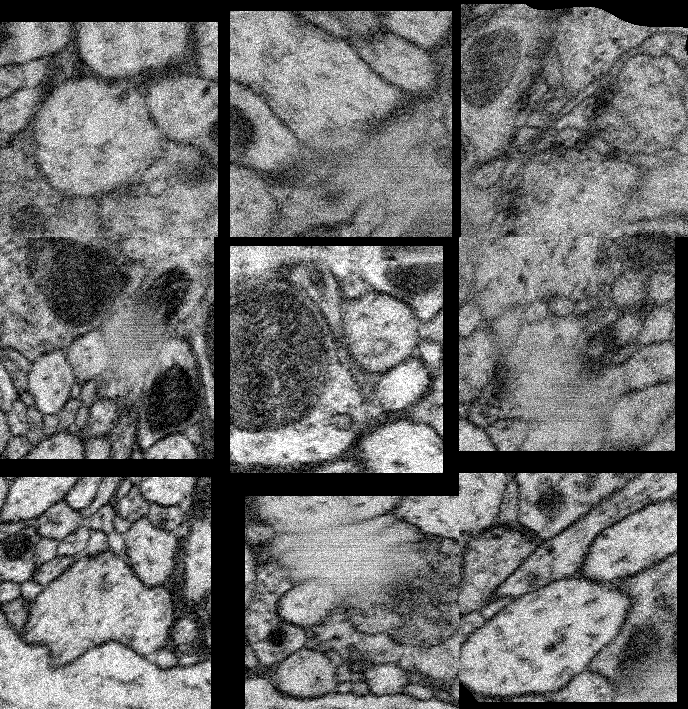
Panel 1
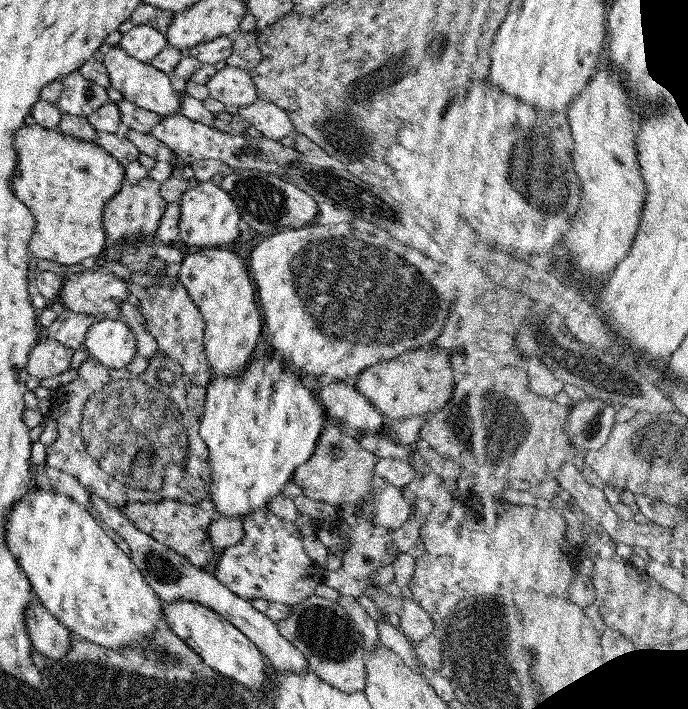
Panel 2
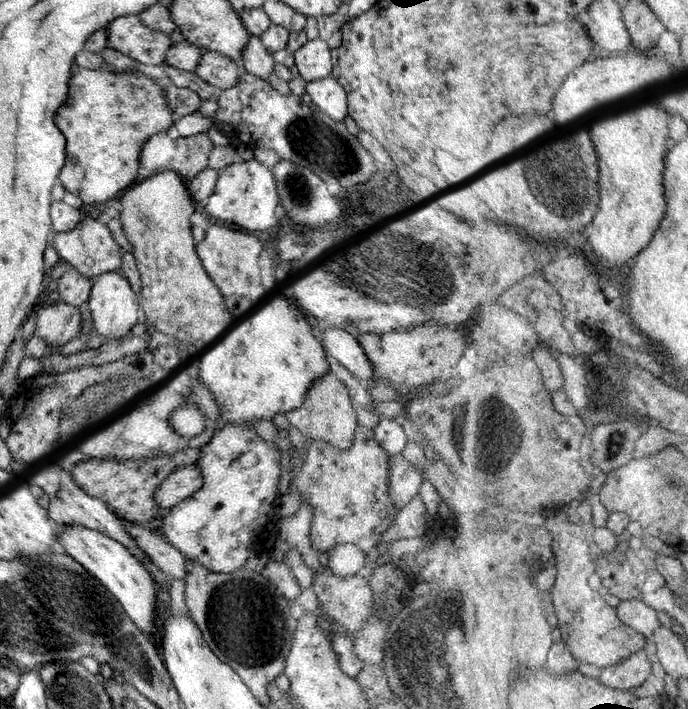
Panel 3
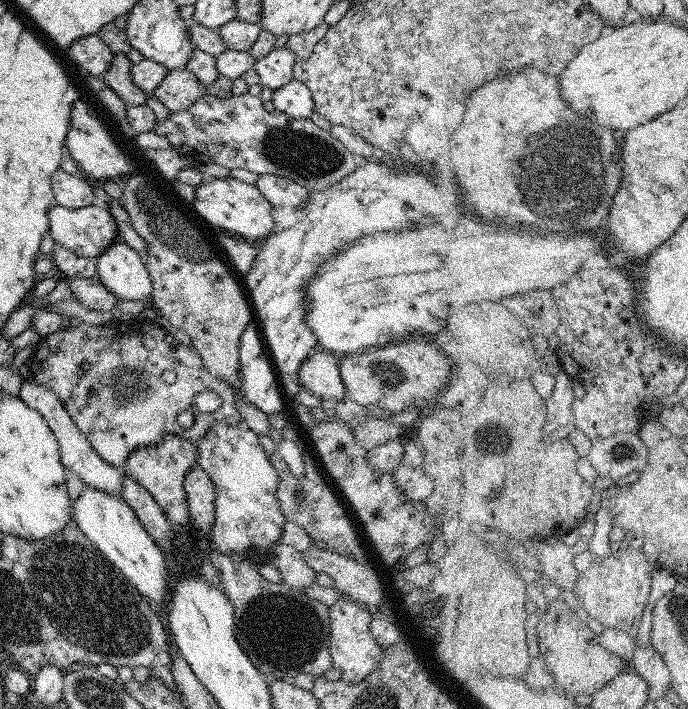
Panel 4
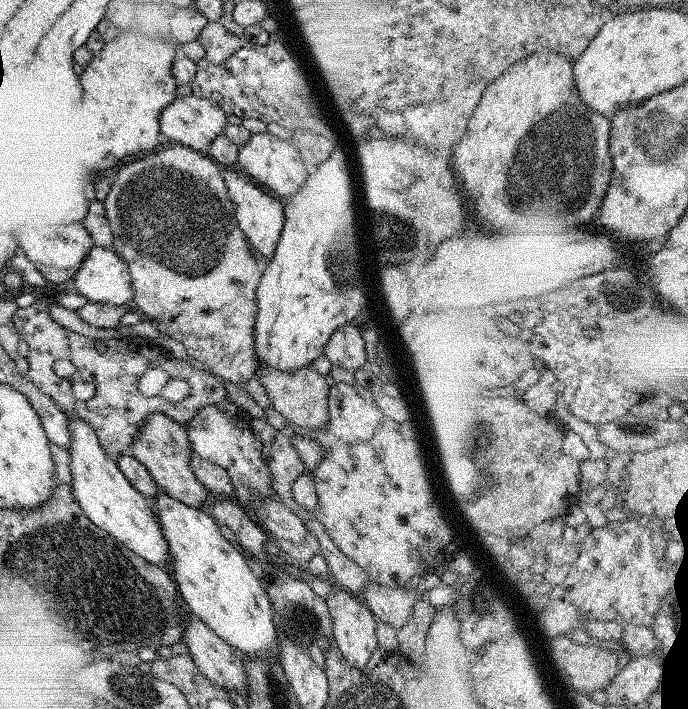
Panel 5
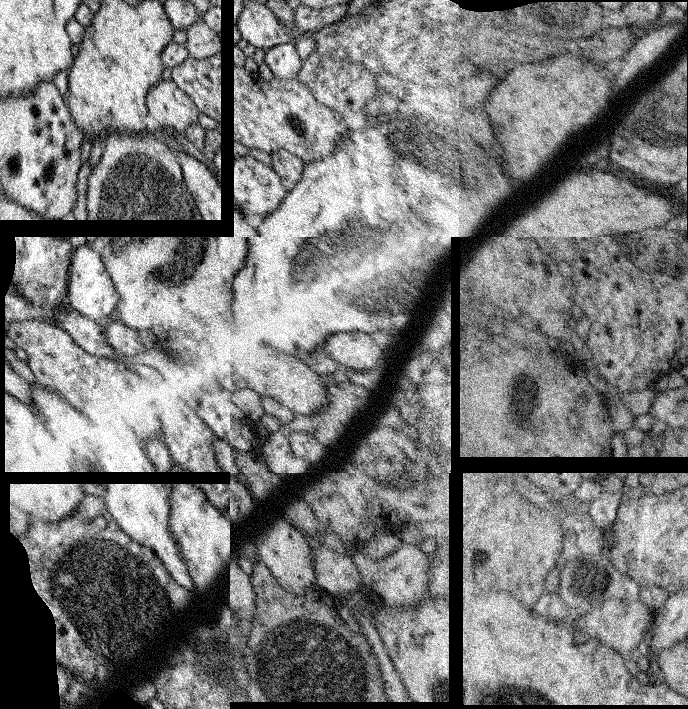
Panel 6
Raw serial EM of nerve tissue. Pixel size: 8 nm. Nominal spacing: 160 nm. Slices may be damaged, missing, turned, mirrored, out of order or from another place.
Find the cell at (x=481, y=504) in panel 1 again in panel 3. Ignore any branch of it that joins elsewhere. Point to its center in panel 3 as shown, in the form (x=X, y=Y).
(x=257, y=348)

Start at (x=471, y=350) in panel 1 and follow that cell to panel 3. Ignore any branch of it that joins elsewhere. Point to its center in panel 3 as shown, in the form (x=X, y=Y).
(x=328, y=414)

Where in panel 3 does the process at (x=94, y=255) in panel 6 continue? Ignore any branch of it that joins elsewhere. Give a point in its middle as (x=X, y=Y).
(x=115, y=308)

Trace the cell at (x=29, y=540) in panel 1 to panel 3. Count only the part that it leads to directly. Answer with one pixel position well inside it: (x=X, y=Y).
(x=128, y=36)

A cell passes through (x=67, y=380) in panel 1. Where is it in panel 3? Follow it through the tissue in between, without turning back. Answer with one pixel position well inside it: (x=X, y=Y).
(x=315, y=60)

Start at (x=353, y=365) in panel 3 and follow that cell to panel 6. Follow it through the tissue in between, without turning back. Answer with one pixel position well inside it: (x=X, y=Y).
(x=354, y=351)

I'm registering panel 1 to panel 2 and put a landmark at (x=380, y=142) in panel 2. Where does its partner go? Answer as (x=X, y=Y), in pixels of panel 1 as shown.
(x=102, y=261)

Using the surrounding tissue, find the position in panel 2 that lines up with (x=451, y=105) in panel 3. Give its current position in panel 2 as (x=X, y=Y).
(x=404, y=81)

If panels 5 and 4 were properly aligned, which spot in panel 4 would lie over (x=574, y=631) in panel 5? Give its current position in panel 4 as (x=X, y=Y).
(x=582, y=629)

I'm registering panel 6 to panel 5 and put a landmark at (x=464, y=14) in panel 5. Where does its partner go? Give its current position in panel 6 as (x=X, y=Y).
(x=450, y=13)

